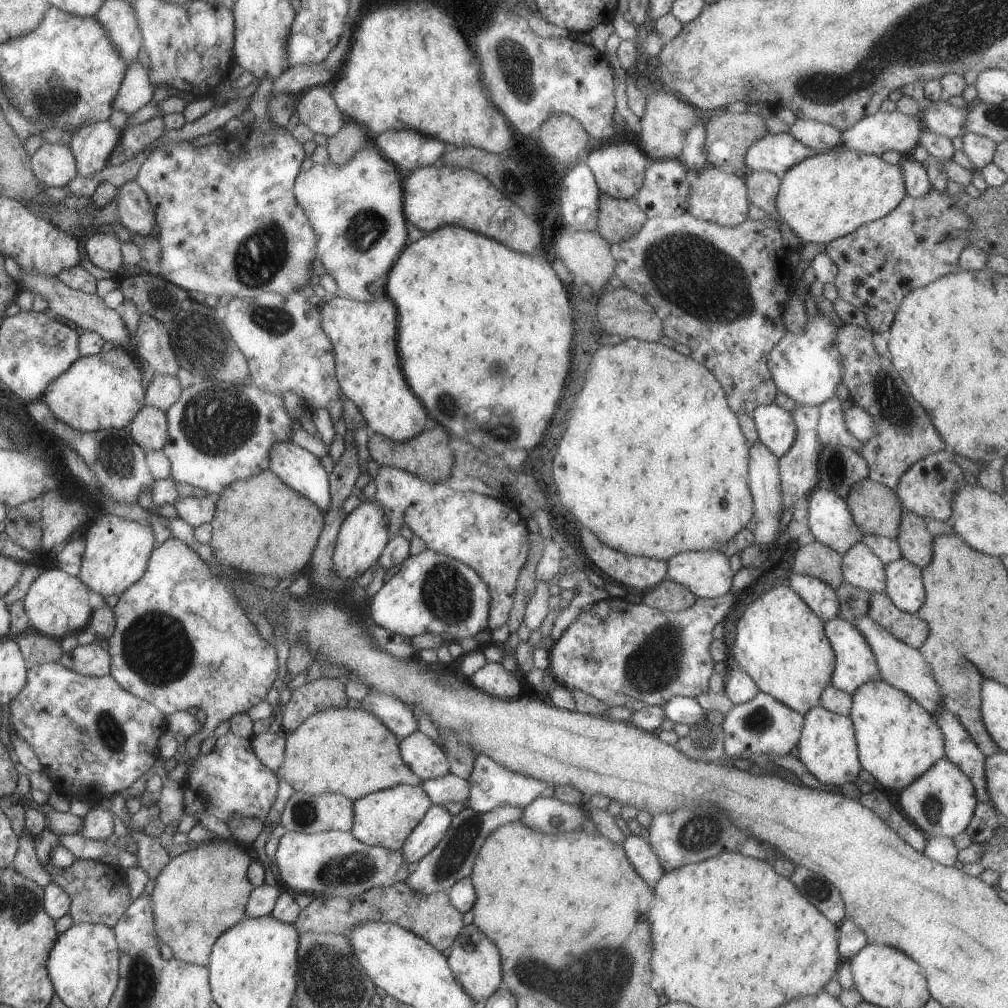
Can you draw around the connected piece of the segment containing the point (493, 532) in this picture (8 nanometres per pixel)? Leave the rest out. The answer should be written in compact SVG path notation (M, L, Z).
M382 466L377 480L376 501L386 515L389 537L398 536L400 528L406 524L416 536L424 540L428 549L460 559L470 565L490 589L489 627L499 627L509 619L514 604L517 578L528 558L529 528L518 506L506 506L504 502L486 495L470 491L455 491L444 482L432 481L422 476L394 467Z

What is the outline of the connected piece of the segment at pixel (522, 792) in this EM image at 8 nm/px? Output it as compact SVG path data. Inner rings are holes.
M486 755L476 756L472 774L467 781L470 794L466 806L479 813L490 812L500 805L512 805L524 809L538 797L552 797L557 787L555 784L512 772Z

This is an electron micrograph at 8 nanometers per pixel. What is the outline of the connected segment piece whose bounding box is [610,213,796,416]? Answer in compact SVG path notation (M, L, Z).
M690 213L672 215L668 218L655 216L646 219L642 228L632 237L616 244L611 244L610 252L616 259L616 276L618 276L626 287L643 296L654 307L654 310L656 310L657 315L663 322L663 334L675 340L676 343L686 344L692 352L691 357L712 372L722 385L727 396L728 404L737 415L746 413L752 416L757 406L769 405L775 402L779 390L772 378L767 362L773 346L776 346L776 343L780 342L784 338L784 335L788 333L783 314L789 298L796 291L796 280L791 275L793 266L787 259L788 251L782 243L782 234L776 222L772 220L756 222L752 219L746 219L737 227L725 227L720 226L718 223L697 219Z

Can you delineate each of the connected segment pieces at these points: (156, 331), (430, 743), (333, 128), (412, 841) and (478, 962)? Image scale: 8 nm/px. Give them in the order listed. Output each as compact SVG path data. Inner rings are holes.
M142 315L135 332L134 354L142 364L152 364L156 373L176 377L179 362L169 337L169 328L150 315Z
M414 731L399 742L404 764L423 781L450 773L447 755L436 742L421 731Z
M320 85L306 90L296 106L300 122L315 134L334 136L347 121L338 108L328 86Z
M432 805L420 824L412 830L401 849L405 861L414 866L444 838L453 816L443 805Z
M474 923L464 926L448 950L448 964L454 978L481 1007L503 983L503 968L498 947Z

